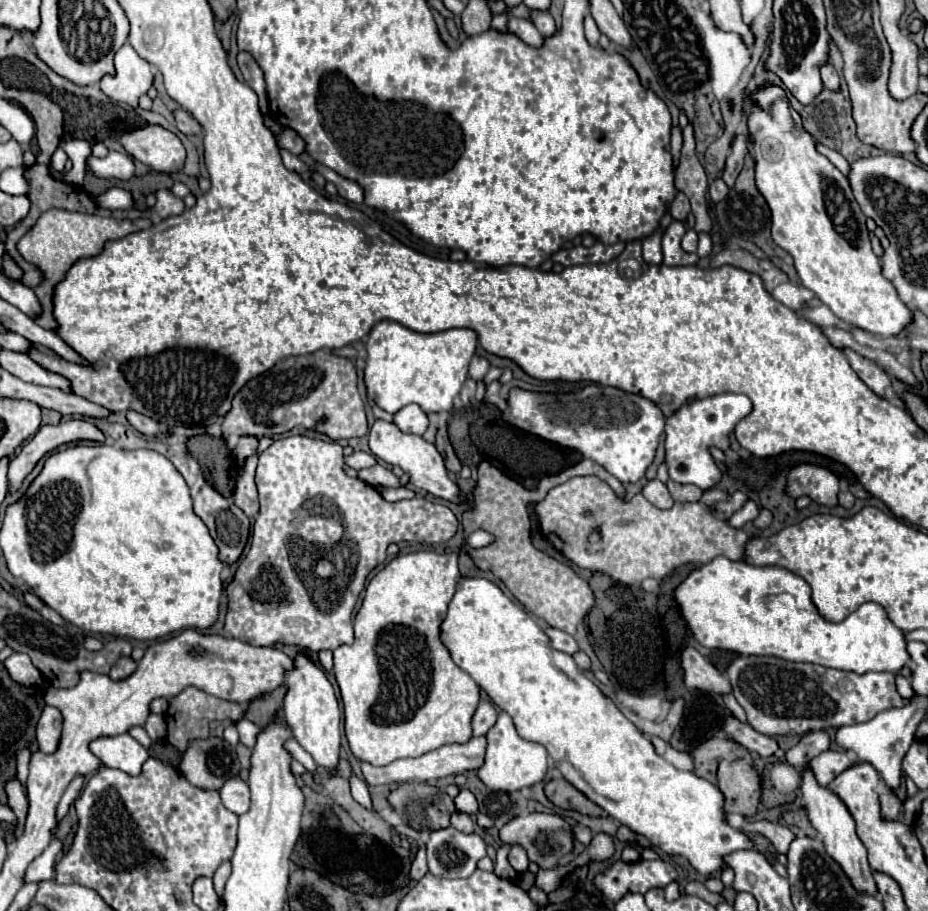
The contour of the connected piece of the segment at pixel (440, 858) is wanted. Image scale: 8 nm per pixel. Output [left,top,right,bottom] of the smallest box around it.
[426,828,486,878]

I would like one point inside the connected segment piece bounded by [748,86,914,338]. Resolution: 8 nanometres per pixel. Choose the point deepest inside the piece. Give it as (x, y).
(814, 216)

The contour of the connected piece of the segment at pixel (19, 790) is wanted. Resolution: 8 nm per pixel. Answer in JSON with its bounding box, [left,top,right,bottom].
[6,780,28,836]

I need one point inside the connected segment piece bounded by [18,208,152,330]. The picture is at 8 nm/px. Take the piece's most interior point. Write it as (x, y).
(59, 238)

